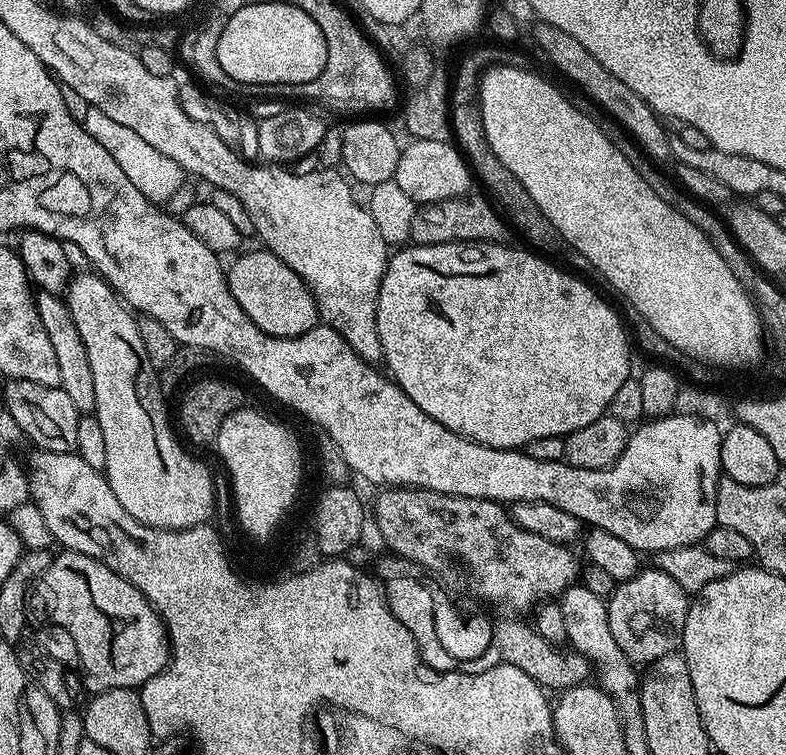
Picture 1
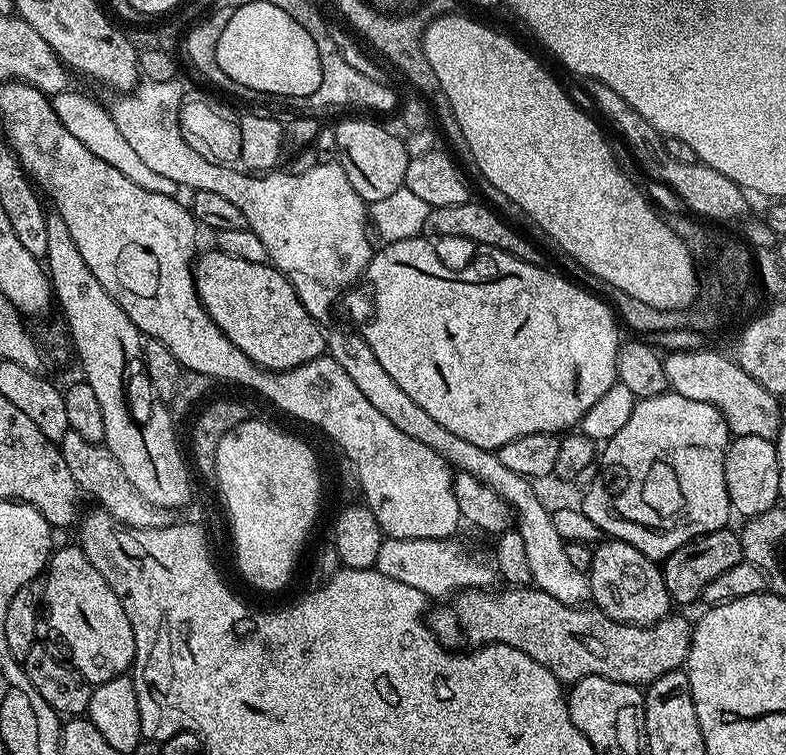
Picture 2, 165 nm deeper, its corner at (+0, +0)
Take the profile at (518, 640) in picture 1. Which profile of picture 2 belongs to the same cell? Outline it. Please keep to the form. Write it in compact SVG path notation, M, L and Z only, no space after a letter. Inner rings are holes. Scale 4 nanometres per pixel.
M508 586L504 590L466 588L455 597L454 611L469 645L514 646L514 650L522 650L534 662L542 662L550 674L568 686L591 676L647 686L662 678L662 674L685 667L693 625L677 614L639 628L636 624L614 622L595 606L558 602L558 598L550 598L550 594L535 586Z

